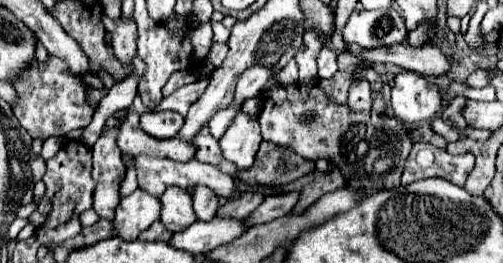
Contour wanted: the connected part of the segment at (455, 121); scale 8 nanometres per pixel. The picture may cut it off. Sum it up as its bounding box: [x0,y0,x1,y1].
[442,96,468,128]

